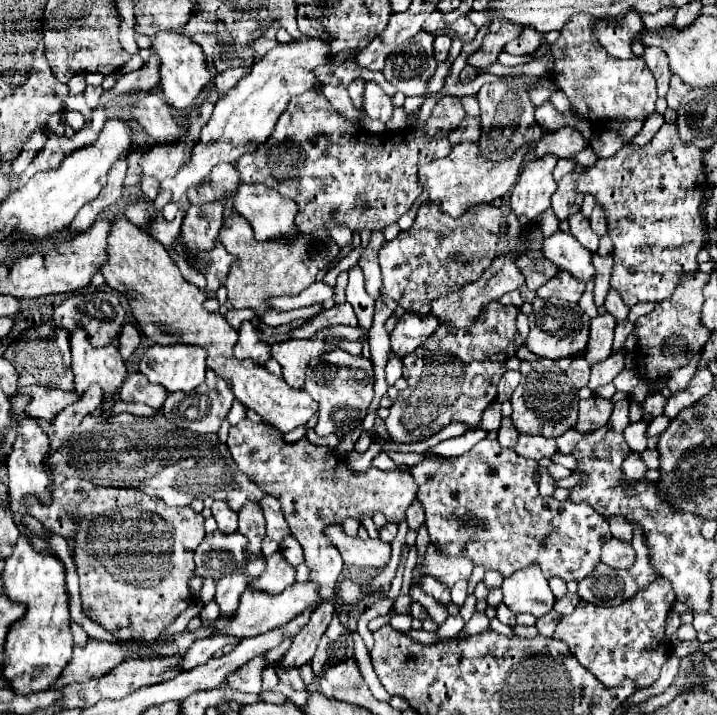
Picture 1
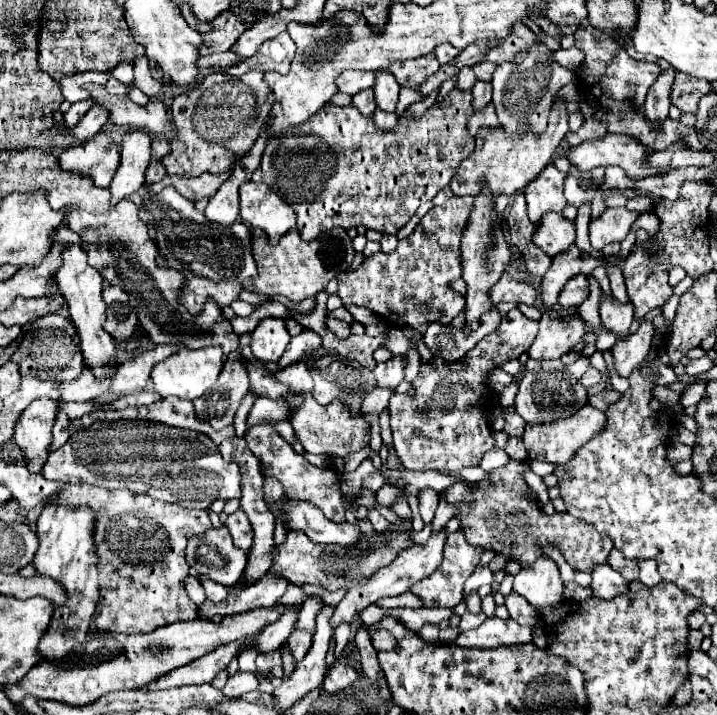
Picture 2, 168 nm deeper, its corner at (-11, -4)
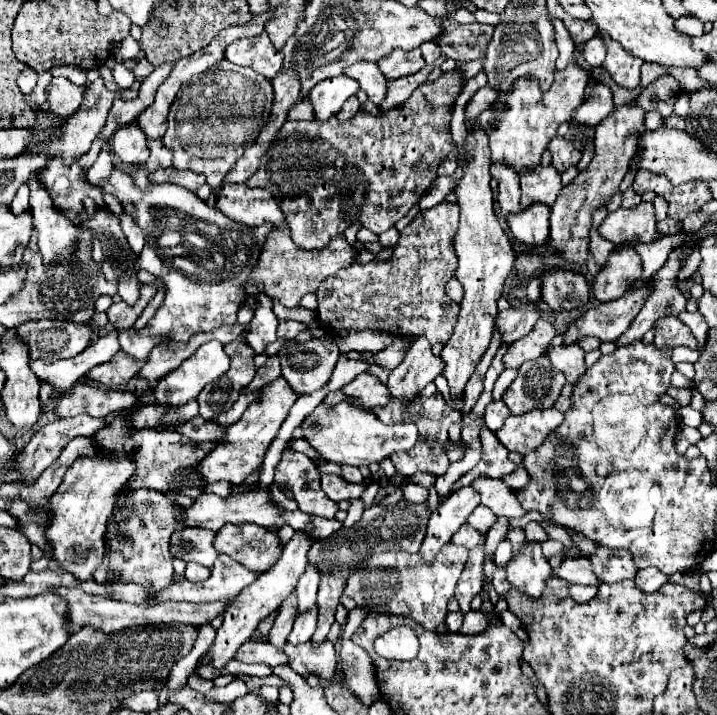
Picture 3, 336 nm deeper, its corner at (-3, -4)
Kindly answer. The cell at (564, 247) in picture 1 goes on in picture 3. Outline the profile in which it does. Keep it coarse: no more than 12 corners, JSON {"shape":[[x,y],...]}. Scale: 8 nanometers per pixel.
{"shape":[[549,207],[509,217],[515,241],[537,249],[549,239]]}

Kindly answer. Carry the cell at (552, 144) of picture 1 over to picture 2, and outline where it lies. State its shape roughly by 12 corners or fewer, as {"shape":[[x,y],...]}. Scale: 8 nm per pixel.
{"shape":[[605,135],[573,147],[579,167],[619,165],[629,179],[669,173],[651,167],[647,147],[629,135]]}

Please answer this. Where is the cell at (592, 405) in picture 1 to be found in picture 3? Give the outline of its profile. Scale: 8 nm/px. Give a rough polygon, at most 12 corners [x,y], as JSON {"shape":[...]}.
{"shape":[[565,413],[511,415],[495,435],[527,455],[557,431]]}

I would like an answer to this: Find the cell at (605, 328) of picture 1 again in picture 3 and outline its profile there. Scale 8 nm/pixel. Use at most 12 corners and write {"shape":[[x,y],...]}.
{"shape":[[633,247],[609,255],[593,281],[597,301],[615,301],[643,275]]}

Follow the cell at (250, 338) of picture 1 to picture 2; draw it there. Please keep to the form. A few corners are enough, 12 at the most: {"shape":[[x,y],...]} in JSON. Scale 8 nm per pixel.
{"shape":[[267,317],[251,333],[251,351],[277,363],[291,339],[285,321]]}

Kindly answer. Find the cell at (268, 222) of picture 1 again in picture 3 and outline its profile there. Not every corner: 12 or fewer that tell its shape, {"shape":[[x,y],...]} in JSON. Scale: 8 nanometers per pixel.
{"shape":[[223,185],[215,205],[249,227],[285,221],[267,189]]}

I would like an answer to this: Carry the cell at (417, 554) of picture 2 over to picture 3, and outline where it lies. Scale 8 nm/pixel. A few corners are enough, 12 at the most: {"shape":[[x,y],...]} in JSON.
{"shape":[[461,487],[431,513],[419,553],[431,563],[479,505]]}

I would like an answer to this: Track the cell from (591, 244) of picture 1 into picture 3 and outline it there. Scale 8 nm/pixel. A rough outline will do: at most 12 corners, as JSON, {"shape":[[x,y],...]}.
{"shape":[[653,203],[607,213],[599,235],[611,243],[657,239]]}

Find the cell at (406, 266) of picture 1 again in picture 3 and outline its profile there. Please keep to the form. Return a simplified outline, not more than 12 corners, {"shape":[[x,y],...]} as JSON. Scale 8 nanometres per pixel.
{"shape":[[457,203],[319,285],[319,321],[447,343]]}

